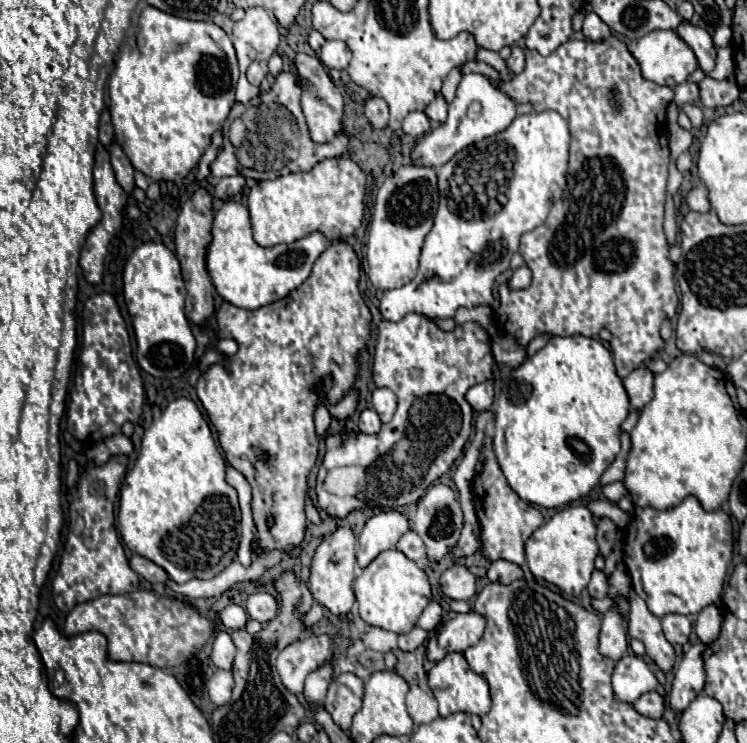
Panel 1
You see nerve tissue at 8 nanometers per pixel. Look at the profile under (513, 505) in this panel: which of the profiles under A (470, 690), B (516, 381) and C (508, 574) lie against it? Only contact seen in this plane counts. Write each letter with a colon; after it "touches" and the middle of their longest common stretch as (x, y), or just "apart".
A: apart
B: touches (505, 476)
C: touches (507, 561)

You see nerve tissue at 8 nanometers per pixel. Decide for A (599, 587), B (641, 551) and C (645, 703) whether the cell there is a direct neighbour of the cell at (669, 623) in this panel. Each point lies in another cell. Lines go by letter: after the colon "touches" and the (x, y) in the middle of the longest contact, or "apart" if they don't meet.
A: apart
B: touches (677, 613)
C: apart

